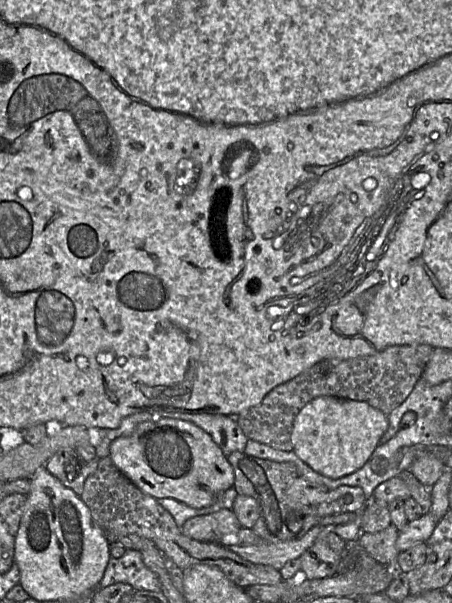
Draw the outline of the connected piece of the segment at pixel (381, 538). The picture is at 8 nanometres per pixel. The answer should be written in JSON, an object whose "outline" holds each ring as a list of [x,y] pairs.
{"outline":[[[391,524],[375,533],[361,533],[358,541],[377,562],[396,568],[399,555],[396,548],[398,535],[399,530]]]}

